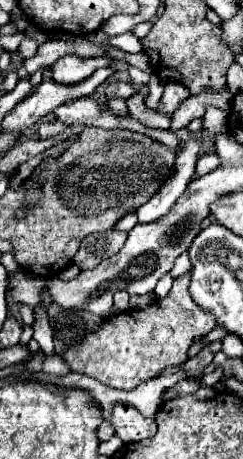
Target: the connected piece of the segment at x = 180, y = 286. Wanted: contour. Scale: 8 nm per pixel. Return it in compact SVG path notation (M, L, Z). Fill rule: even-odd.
M192 270L176 278L168 296L154 300L148 310L130 310L128 316L122 316L120 312L106 318L98 332L86 336L82 344L66 350L62 358L74 372L122 390L132 390L142 380L160 376L164 368L186 362L186 352L194 344L194 338L204 338L216 326L214 314L198 306L190 296L190 276Z

